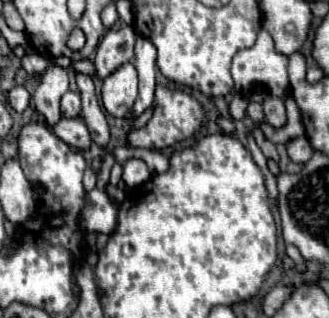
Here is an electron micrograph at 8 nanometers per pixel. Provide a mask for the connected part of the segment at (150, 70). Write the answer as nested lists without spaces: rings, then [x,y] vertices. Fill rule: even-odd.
[[[137,39],[133,65],[139,73],[139,97],[131,107],[131,115],[139,117],[145,109],[151,107],[155,93],[155,47],[149,39]]]

